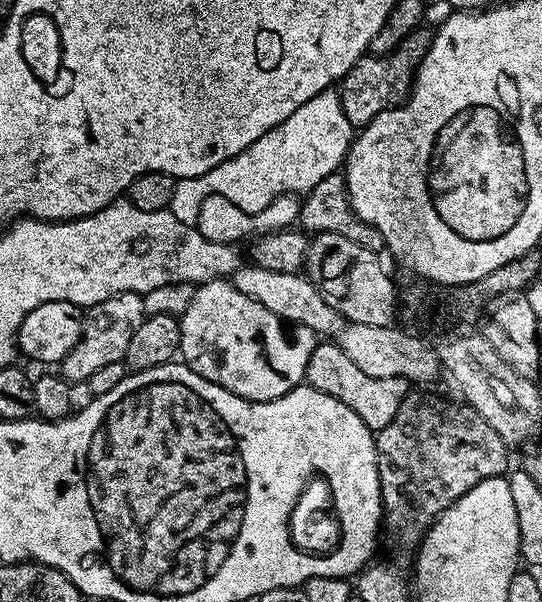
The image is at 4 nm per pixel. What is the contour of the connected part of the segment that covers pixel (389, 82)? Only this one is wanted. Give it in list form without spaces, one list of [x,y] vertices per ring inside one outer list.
[[[427,26],[419,27],[397,50],[384,56],[365,54],[353,67],[343,75],[337,85],[341,110],[345,110],[345,118],[349,118],[352,129],[361,130],[377,114],[387,108],[398,108],[411,95],[411,86],[415,83],[415,71],[431,45],[432,29]]]

